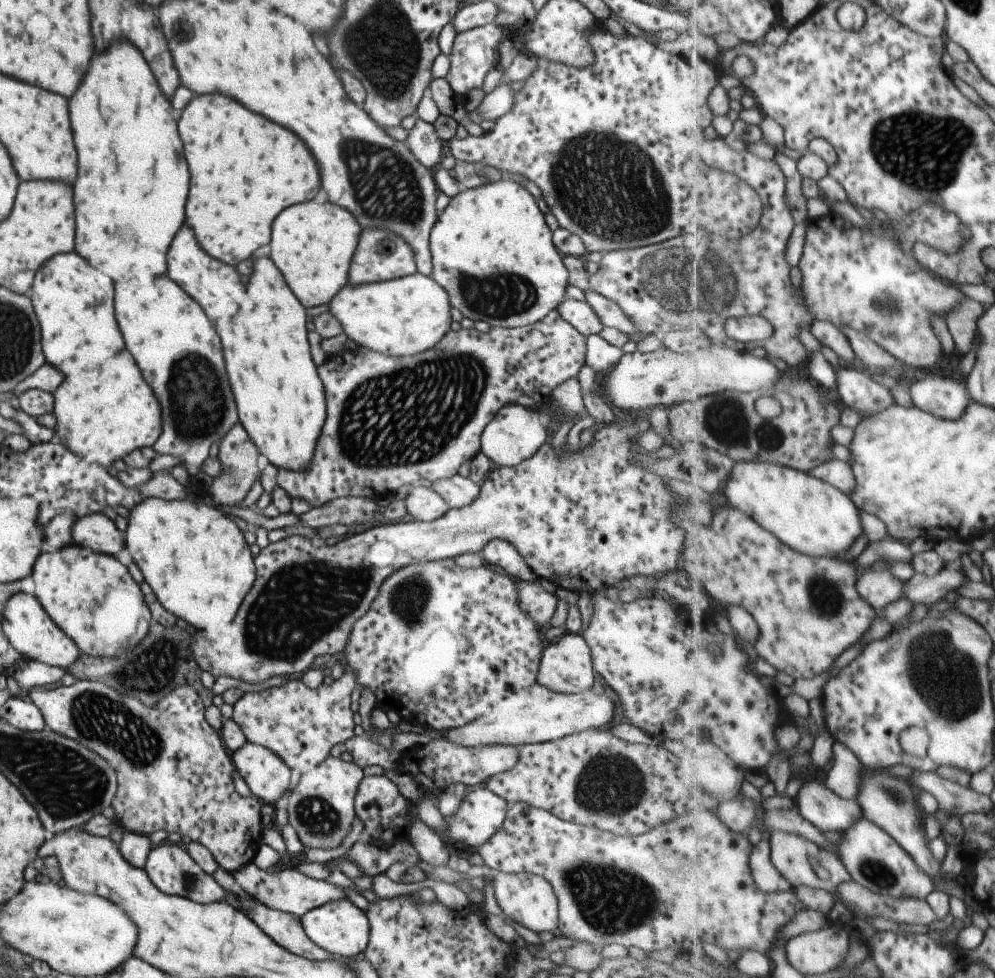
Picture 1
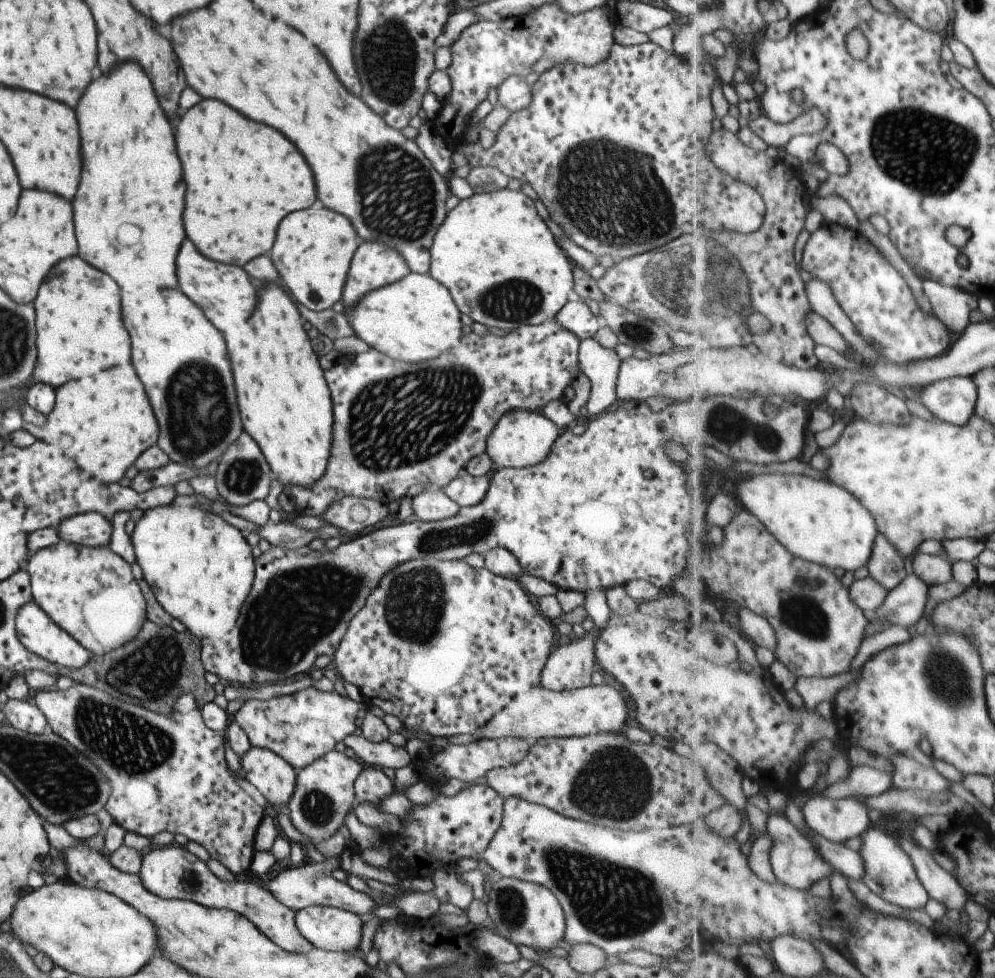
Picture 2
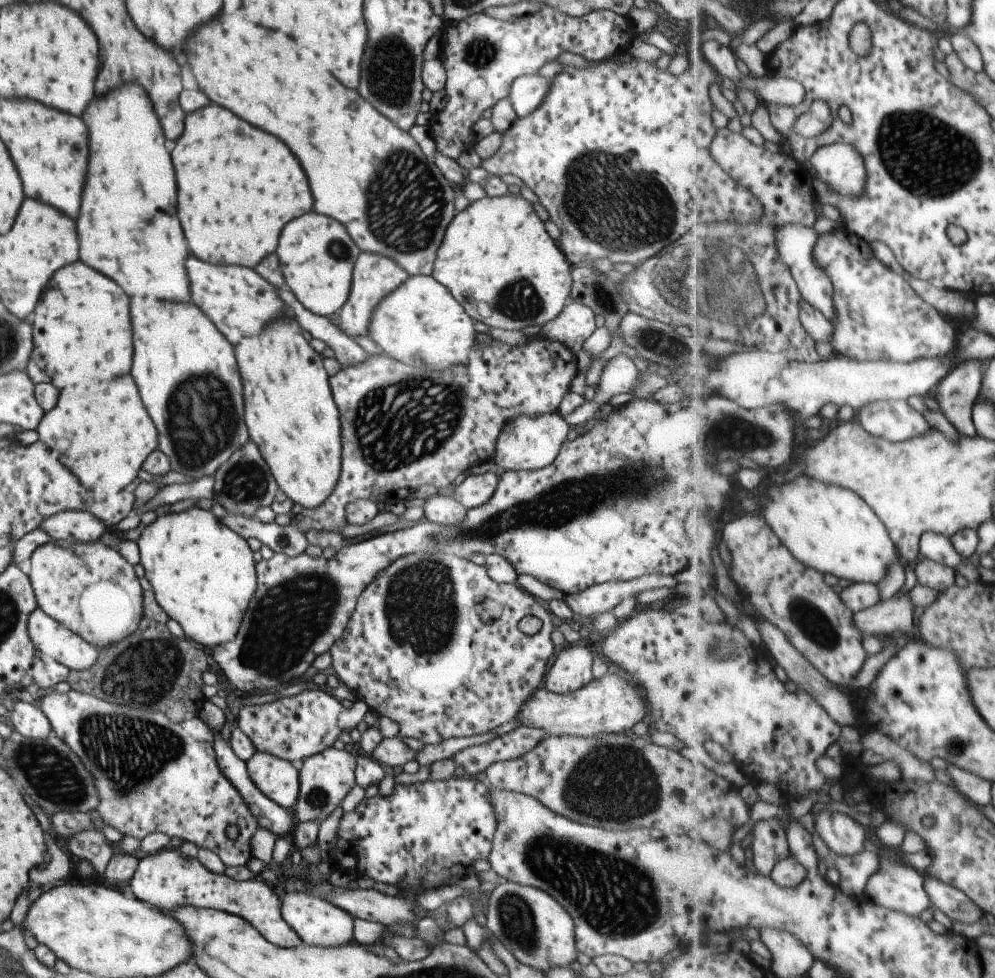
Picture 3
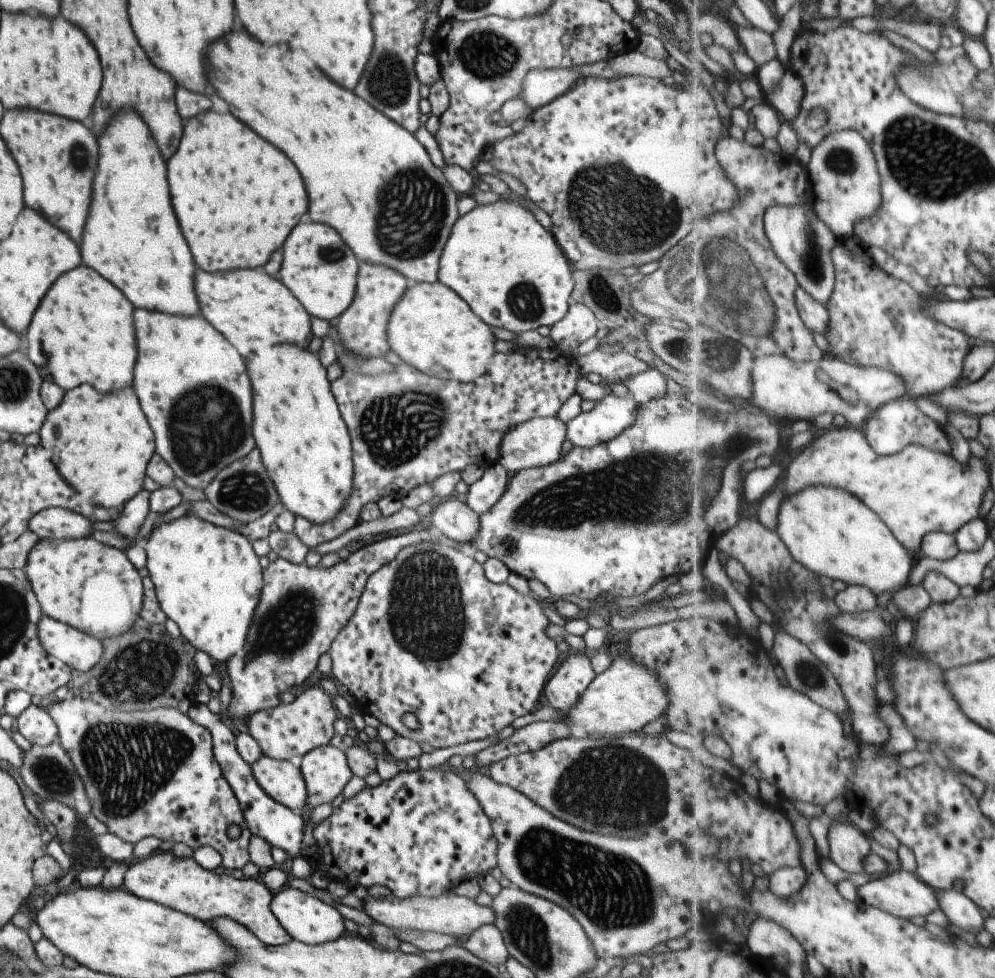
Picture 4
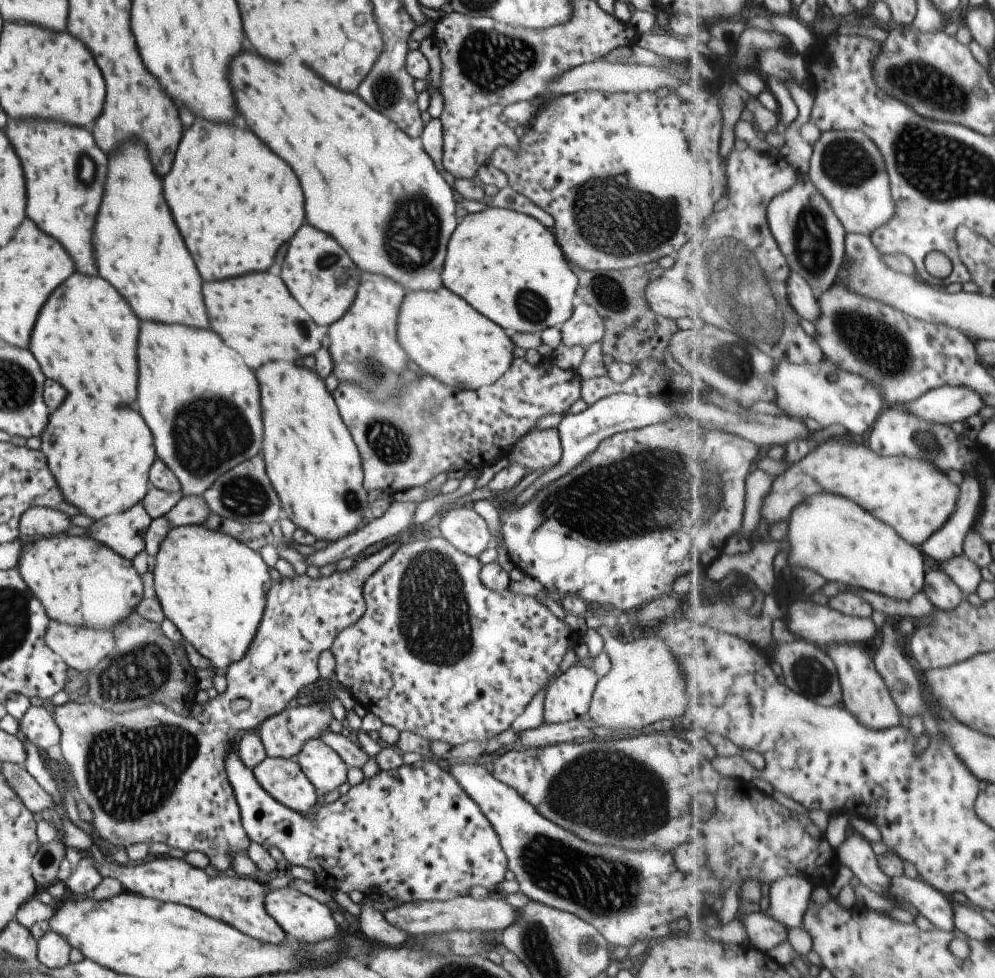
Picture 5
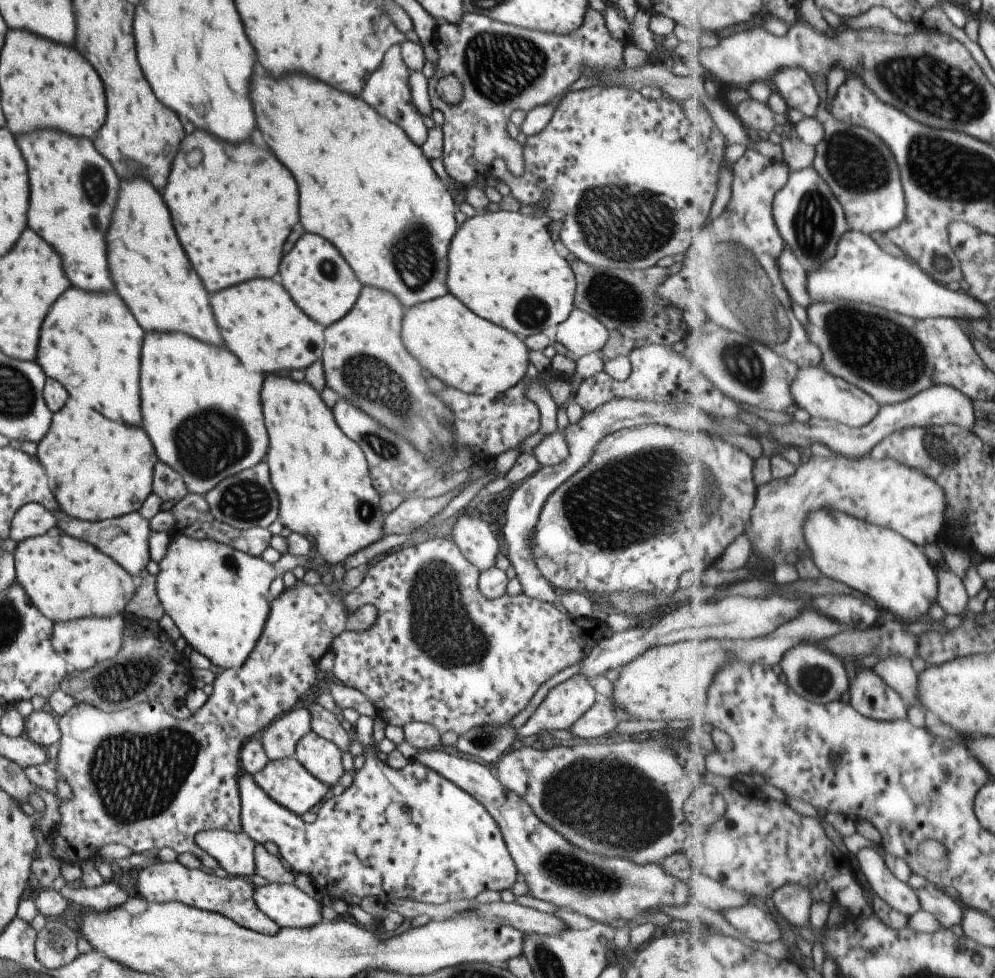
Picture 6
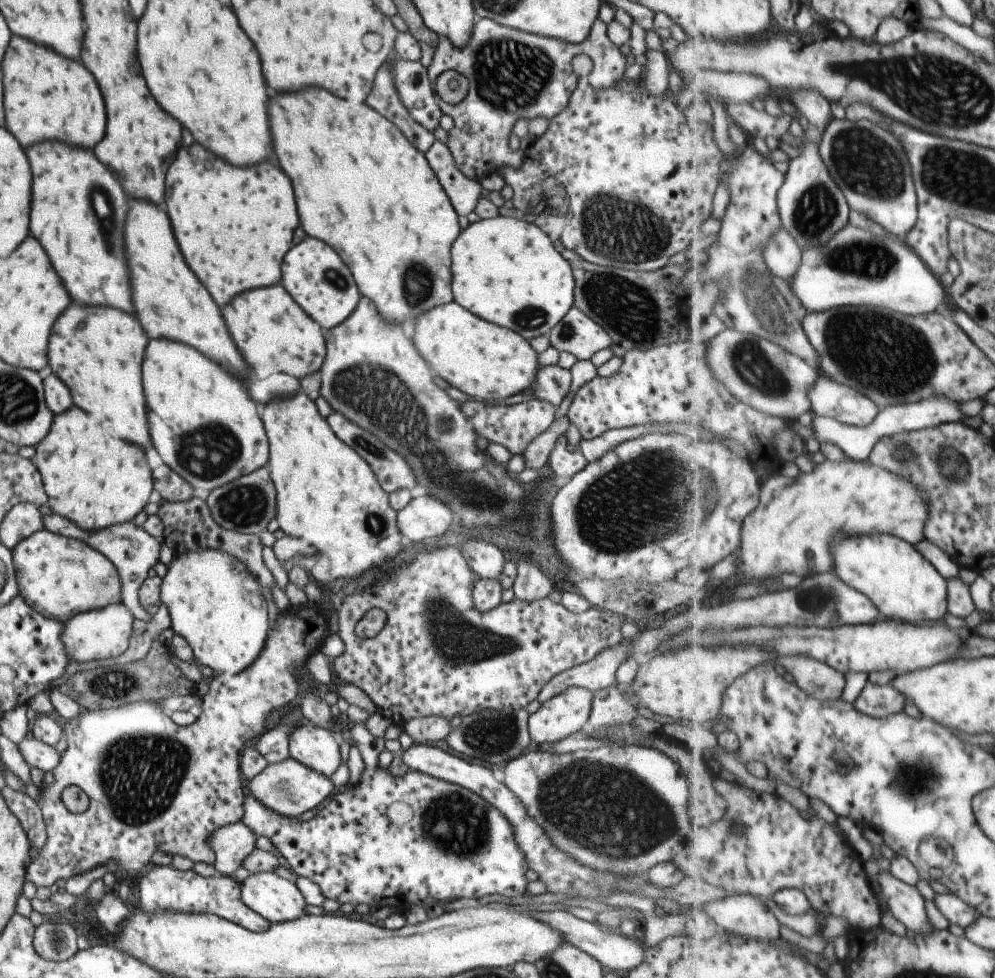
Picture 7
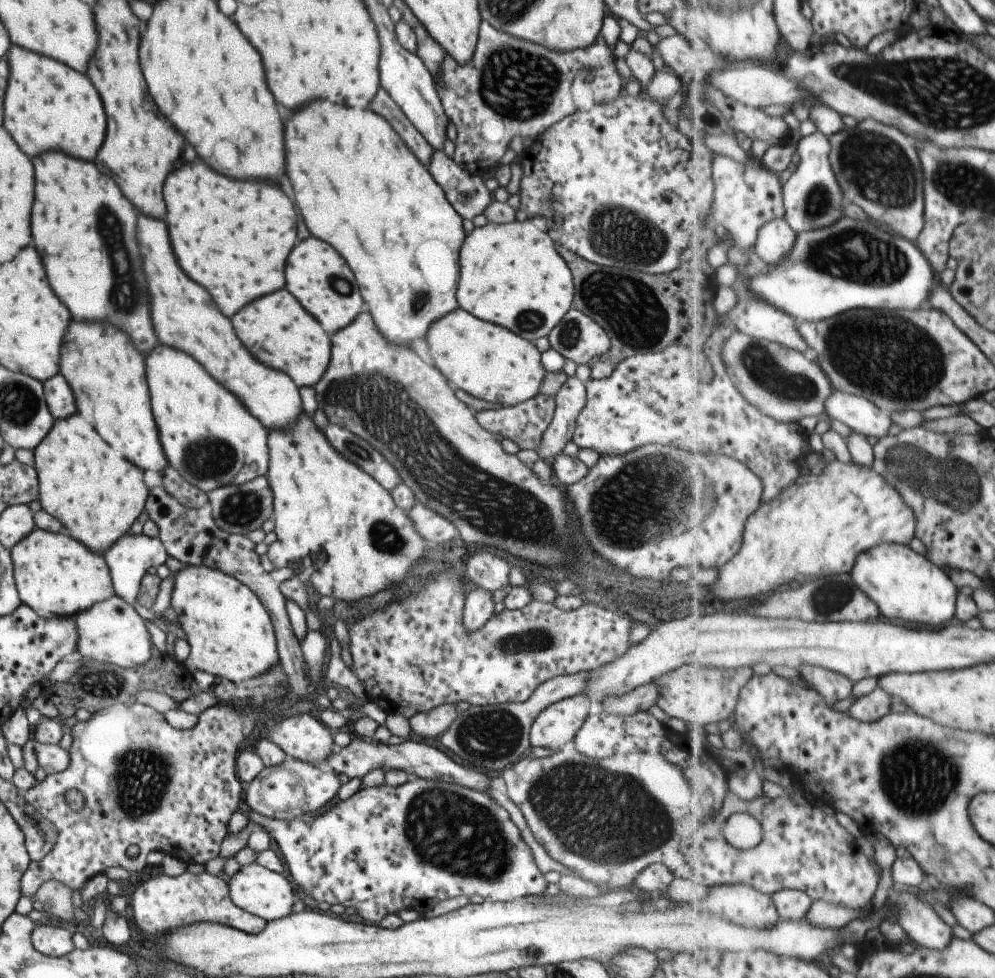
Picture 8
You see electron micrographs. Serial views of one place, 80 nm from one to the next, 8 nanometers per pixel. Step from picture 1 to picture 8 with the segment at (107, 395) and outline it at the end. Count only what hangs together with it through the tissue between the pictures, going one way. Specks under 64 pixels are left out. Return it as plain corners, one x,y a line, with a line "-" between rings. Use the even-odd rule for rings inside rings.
79,414
54,419
43,440
32,452
32,465
38,476
38,501
41,510
52,514
71,533
71,537
82,542
89,550
102,554
119,535
131,530
131,523
144,510
149,490
143,483
144,472
125,458
117,456

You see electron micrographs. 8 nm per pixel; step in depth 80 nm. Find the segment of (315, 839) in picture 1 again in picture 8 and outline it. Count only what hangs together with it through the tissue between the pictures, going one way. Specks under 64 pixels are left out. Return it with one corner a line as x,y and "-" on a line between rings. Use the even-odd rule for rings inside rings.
309,713
284,718
266,737
277,743
286,757
319,768
325,766
320,761
330,757
334,746
327,726

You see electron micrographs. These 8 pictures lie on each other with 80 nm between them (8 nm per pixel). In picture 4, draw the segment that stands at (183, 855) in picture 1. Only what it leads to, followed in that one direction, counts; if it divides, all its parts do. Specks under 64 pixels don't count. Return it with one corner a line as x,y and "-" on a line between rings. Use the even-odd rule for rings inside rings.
171,852
152,853
152,856
130,862
123,884
127,892
146,901
179,911
200,921
215,917
229,917
247,927
263,944
284,945
292,938
270,911
273,891
253,879
235,879
228,872
208,871
191,857
178,858

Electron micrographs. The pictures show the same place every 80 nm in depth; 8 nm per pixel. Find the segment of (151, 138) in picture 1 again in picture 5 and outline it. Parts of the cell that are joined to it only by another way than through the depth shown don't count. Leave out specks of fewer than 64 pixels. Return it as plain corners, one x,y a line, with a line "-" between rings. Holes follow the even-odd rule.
127,142
119,146
113,154
107,154
107,182
103,186
103,198
99,204
99,212
95,216
95,226
91,232
91,246
95,246
95,268
97,274
107,280
131,306
137,318
165,322
171,325
209,328
207,314
201,298
201,280
195,270
195,264
189,252
183,246
183,240
173,224
171,212
163,200
161,178
153,172
145,146
139,142

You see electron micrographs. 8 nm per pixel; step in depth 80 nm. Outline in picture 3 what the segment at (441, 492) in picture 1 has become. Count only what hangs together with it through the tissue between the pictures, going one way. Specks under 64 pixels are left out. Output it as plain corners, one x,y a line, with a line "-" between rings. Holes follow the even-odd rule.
489,470
479,475
469,475
457,486
449,488
452,498
455,498
463,508
471,510
489,502
495,494
499,470

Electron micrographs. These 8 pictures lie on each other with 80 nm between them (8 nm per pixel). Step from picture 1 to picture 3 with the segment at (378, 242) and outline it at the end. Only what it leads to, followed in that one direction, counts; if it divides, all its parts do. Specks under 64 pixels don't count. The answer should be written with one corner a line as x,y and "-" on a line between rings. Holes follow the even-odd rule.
359,252
359,256
355,258
353,264
353,280
351,280
351,288
347,296
347,300
337,315
338,328
345,336
353,341
355,336
364,336
369,338
369,322
371,322
371,314
375,314
375,308
379,308
379,302
383,302
383,298
387,298
387,294
391,294
395,288
399,288
399,284
403,284
407,280
408,275
391,260
379,256
379,254
367,254
367,252

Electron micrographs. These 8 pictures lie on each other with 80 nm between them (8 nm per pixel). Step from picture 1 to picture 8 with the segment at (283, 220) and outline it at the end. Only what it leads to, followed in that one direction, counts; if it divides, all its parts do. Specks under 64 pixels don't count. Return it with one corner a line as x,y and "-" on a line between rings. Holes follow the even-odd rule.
313,236
291,248
285,264
285,288
328,334
347,326
361,310
361,298
351,270
331,246

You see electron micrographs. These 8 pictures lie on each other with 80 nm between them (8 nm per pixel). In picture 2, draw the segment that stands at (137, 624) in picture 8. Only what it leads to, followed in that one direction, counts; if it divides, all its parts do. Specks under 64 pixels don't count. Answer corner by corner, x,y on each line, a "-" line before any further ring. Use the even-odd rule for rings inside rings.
33,601
19,606
19,610
15,612
15,634
27,650
31,650
33,654
55,664
58,668
79,669
91,660
92,653
52,622

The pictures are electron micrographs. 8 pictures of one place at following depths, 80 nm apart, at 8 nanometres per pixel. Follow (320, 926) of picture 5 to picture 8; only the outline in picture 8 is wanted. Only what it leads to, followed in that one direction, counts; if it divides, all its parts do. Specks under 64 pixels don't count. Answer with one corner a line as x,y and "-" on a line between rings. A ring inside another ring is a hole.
251,862
251,864
240,865
236,873
224,877
227,894
229,894
229,900
233,906
237,906
265,922
284,918
290,914
291,906
295,902
296,894
293,893
295,888
291,888
289,882
281,874
271,872
271,870

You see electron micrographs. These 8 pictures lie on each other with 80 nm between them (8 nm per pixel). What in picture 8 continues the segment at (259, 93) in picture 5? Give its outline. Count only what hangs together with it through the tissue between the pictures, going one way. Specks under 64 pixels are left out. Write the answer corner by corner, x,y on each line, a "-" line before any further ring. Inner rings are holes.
313,100
307,106
297,108
291,112
291,118
283,120
283,154
285,154
285,172
287,180
291,182
291,190
295,194
295,204
299,208
299,214
303,218
303,224
307,226
309,234
327,242
333,246
339,256
347,262
351,268
357,286
361,288
361,298
367,304
367,310
379,326
379,332
393,344
411,345
414,338
423,338
427,330
427,322
433,322
435,318
450,313
450,310
458,307
455,291
458,281
458,252
465,232
461,227
462,218
457,214
449,201
446,199
443,189
434,181
424,164
407,148
407,145
400,139
400,136
377,114
371,110
353,110
343,104
333,104
329,100

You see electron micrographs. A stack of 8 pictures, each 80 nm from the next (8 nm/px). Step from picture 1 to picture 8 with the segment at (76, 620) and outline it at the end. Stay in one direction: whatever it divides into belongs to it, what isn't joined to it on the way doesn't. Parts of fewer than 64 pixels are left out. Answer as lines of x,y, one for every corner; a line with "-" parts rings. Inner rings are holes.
35,528
9,552
19,600
41,618
74,618
91,605
115,596
105,559
73,537

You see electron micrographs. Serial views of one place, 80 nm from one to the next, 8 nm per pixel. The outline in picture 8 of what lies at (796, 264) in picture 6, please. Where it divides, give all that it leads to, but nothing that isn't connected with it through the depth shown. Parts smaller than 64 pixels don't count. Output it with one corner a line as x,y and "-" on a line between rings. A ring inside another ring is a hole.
777,218
767,222
759,230
755,252
768,266
779,266
779,262
783,262
791,254
795,240
797,233
787,220

